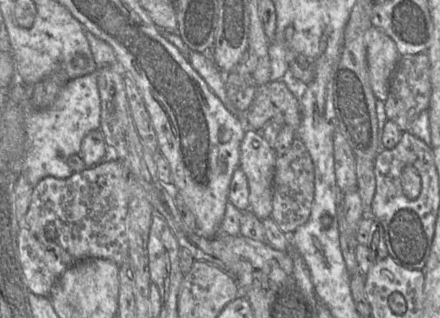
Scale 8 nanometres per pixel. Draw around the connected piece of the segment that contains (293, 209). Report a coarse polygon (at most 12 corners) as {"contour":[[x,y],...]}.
{"contour":[[295,139],[276,158],[270,218],[291,234],[311,214],[315,167]]}

